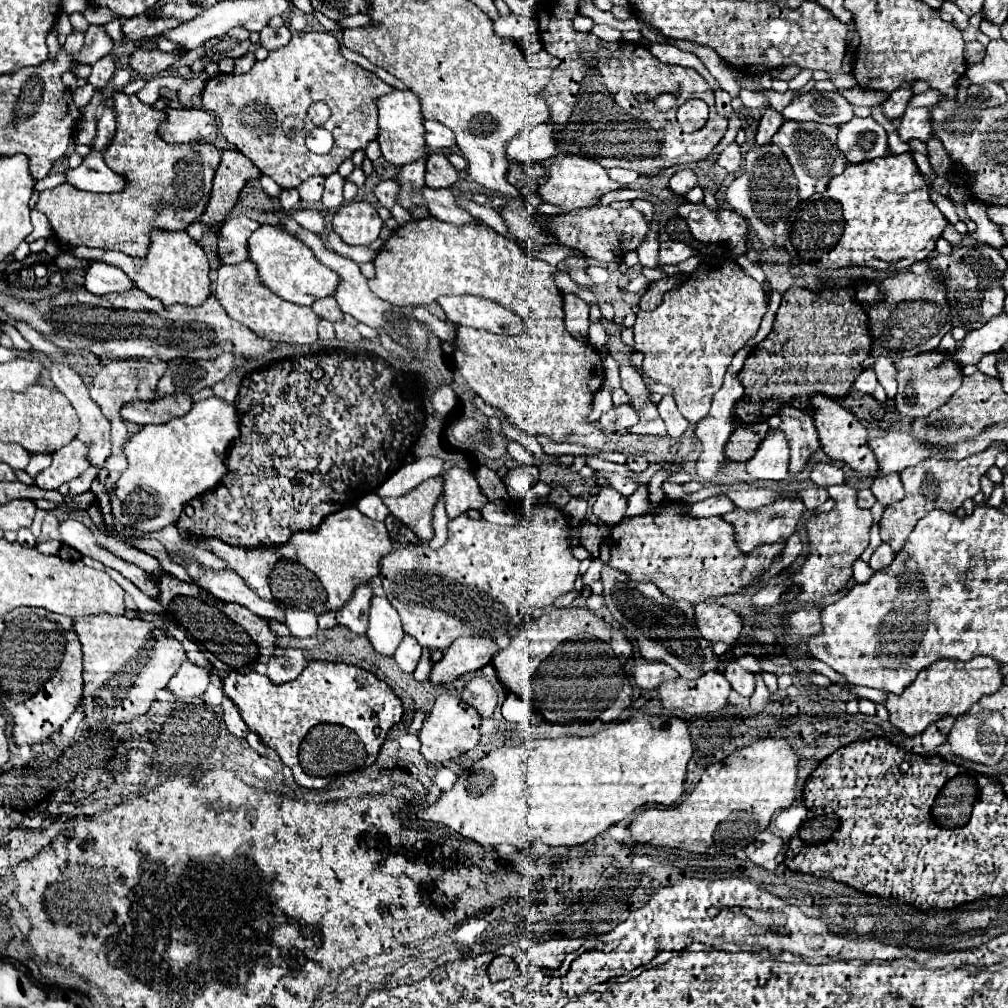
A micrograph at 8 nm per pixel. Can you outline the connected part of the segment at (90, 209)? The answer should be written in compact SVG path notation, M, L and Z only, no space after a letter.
M115 92L115 110L117 110L117 132L109 148L103 150L103 158L107 166L125 178L125 192L117 194L93 194L93 192L79 192L77 188L67 183L45 190L39 194L35 204L41 210L53 228L55 238L69 248L89 246L101 250L119 250L129 256L147 256L147 244L151 244L151 228L167 228L171 230L187 230L189 224L197 222L203 210L207 208L207 200L211 196L211 184L215 170L219 168L219 150L213 144L167 144L157 134L159 124L165 120L161 110L155 110L137 96L127 96L123 92Z

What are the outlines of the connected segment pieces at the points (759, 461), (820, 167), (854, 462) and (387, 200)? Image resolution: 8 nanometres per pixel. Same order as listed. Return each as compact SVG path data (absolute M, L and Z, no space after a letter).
M771 430L761 442L759 450L747 460L751 480L785 480L789 466L789 446L779 430Z
M785 122L779 132L773 136L773 142L783 150L789 164L793 166L793 174L797 178L797 192L799 200L805 202L813 194L821 194L833 176L842 174L845 170L845 160L837 150L837 132L839 128L823 126L823 124L799 124L799 122Z
M813 396L811 404L815 408L815 428L819 432L825 454L831 460L843 462L851 470L859 472L863 478L875 478L875 456L871 456L871 448L867 444L867 428L855 416L851 416L851 412L847 412L847 408L843 408L837 400L829 400L827 396Z
M395 180L379 182L379 184L377 184L377 188L373 190L373 194L375 194L377 202L379 202L381 206L385 206L387 210L391 210L391 208L393 208L395 198L397 198L397 192L399 192L399 184L397 184Z

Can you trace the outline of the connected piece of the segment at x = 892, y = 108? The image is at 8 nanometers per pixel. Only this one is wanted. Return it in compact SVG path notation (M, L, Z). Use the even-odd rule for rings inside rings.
M903 82L901 88L897 88L897 90L889 96L889 100L883 104L883 114L885 114L885 118L887 118L887 120L901 118L903 112L905 112L905 108L907 108L907 104L909 104L909 100L911 100L911 96L913 96L913 92L907 88L907 82Z

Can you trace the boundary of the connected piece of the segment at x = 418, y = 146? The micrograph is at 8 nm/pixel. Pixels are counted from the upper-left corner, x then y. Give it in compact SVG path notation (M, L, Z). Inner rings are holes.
M393 90L377 100L379 108L379 146L381 146L381 156L391 164L391 166L405 166L417 160L427 160L427 144L425 144L425 128L423 128L423 116L419 110L419 100L417 96L407 90Z

